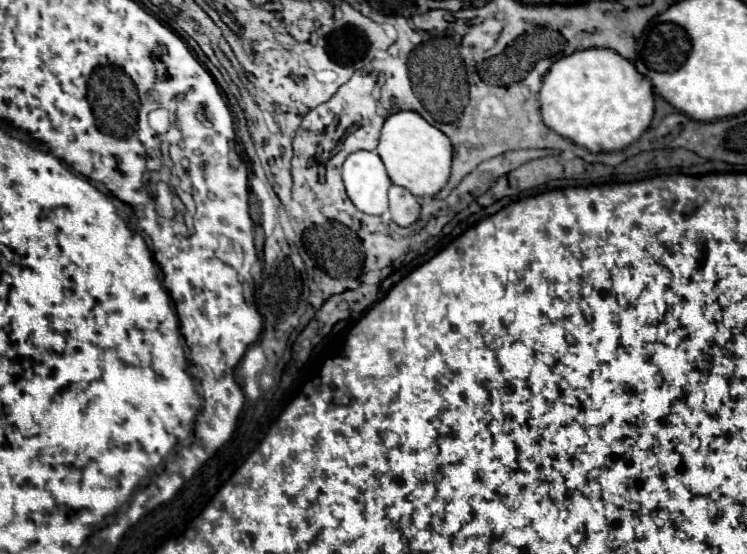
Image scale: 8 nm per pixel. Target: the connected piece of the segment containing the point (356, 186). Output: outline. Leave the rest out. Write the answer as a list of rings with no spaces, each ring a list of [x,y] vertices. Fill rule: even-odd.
[[[356,151],[344,161],[342,169],[344,177],[344,187],[350,197],[350,201],[360,209],[362,213],[368,215],[384,215],[388,211],[388,187],[392,185],[390,177],[386,175],[384,163],[376,151]]]

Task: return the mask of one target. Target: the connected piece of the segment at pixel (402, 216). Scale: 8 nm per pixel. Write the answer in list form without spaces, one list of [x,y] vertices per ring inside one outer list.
[[[392,185],[390,187],[390,215],[394,223],[398,223],[400,227],[408,227],[418,219],[420,203],[404,187]]]

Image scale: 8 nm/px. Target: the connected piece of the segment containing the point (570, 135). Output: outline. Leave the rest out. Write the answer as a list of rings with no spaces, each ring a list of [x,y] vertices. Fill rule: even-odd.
[[[584,49],[556,61],[540,89],[544,125],[592,153],[620,151],[638,141],[654,115],[652,83],[612,49]]]

